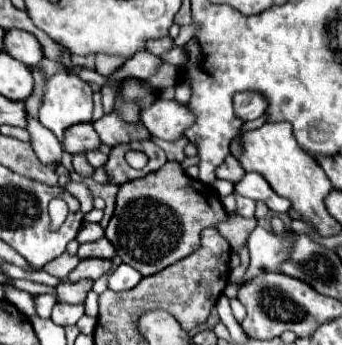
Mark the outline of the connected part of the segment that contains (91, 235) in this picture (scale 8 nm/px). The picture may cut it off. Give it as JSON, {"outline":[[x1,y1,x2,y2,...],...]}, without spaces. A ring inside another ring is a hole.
{"outline":[[83,222,79,234,77,234,77,242,95,242,95,240,101,240,105,234,103,234,103,228,99,224,91,224,91,222]]}

